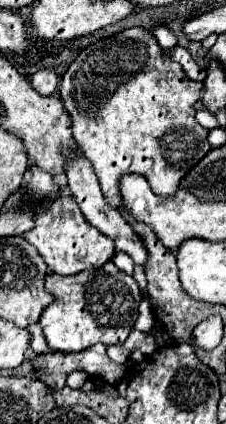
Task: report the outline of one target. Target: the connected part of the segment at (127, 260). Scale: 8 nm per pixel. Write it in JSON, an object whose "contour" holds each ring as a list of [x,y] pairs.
{"contour":[[[117,253],[117,255],[113,257],[113,263],[115,263],[119,269],[123,269],[123,273],[133,275],[133,267],[135,267],[135,263],[131,261],[131,257],[127,257],[127,253]]]}

